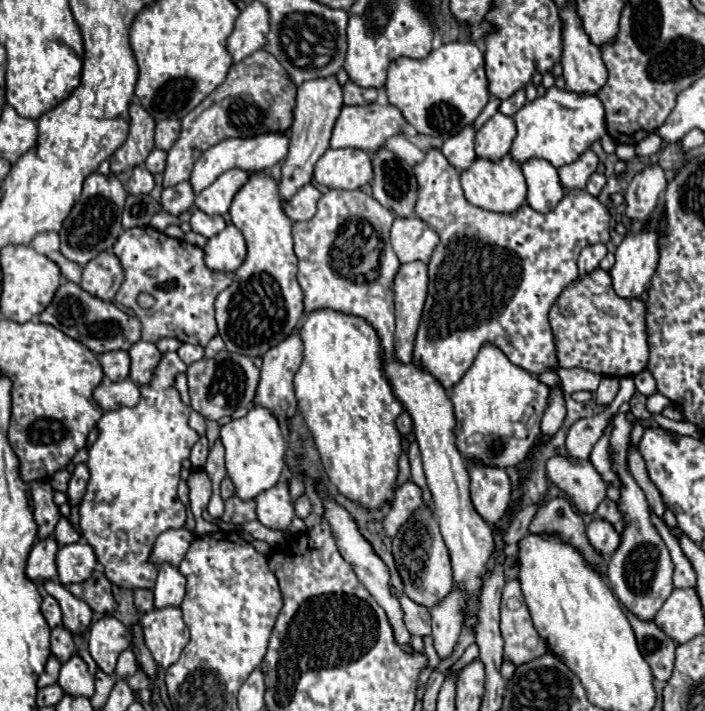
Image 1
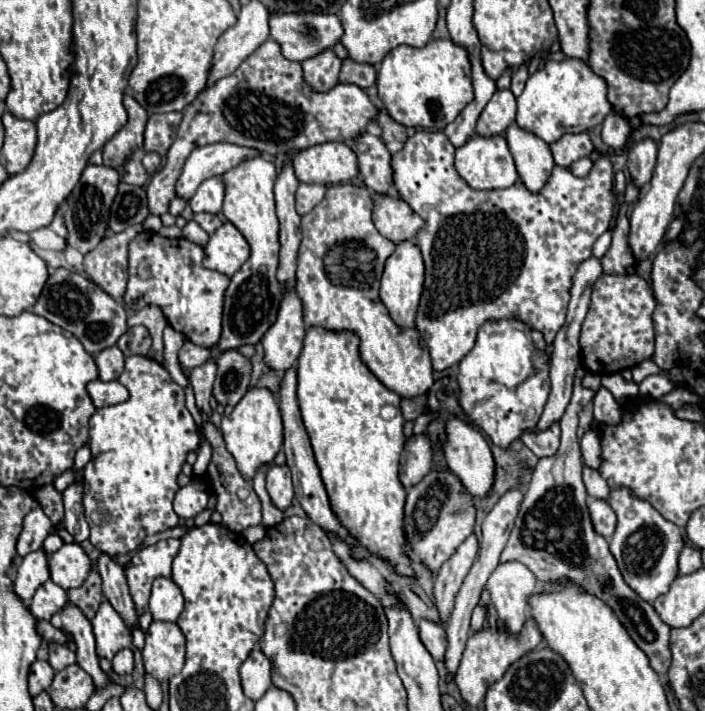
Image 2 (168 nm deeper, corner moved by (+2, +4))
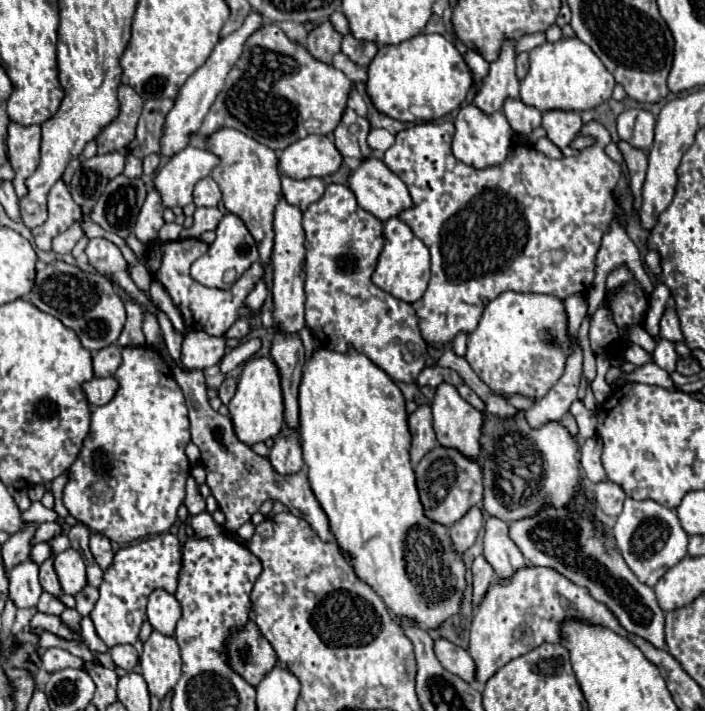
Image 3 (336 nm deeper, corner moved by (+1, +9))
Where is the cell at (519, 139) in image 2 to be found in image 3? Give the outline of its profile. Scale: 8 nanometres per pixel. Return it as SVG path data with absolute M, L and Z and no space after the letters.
M520 100L504 102L504 114L516 134L530 134L542 124L542 114L538 110L532 110L532 106L524 106Z

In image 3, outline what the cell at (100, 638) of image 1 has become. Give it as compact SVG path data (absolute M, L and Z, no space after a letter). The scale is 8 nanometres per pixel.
M172 532L140 540L116 552L114 564L104 572L100 584L100 598L90 614L98 636L104 640L108 648L118 644L134 644L138 640L140 626L146 620L148 594L156 588L164 588L166 592L174 594L178 570L180 570L180 542Z

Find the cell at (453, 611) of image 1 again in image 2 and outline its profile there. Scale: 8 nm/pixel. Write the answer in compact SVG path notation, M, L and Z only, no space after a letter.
M471 533L455 551L455 555L451 555L451 559L447 563L443 563L443 567L437 573L437 581L435 581L435 599L437 599L437 609L441 613L441 619L447 623L451 609L453 609L453 601L455 595L467 575L467 571L471 569L473 561L477 557L477 537Z

